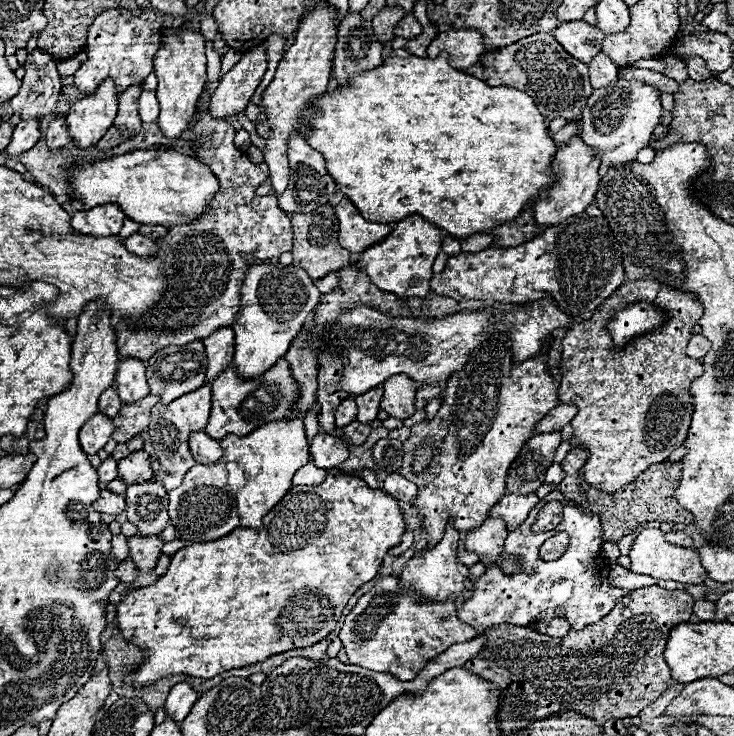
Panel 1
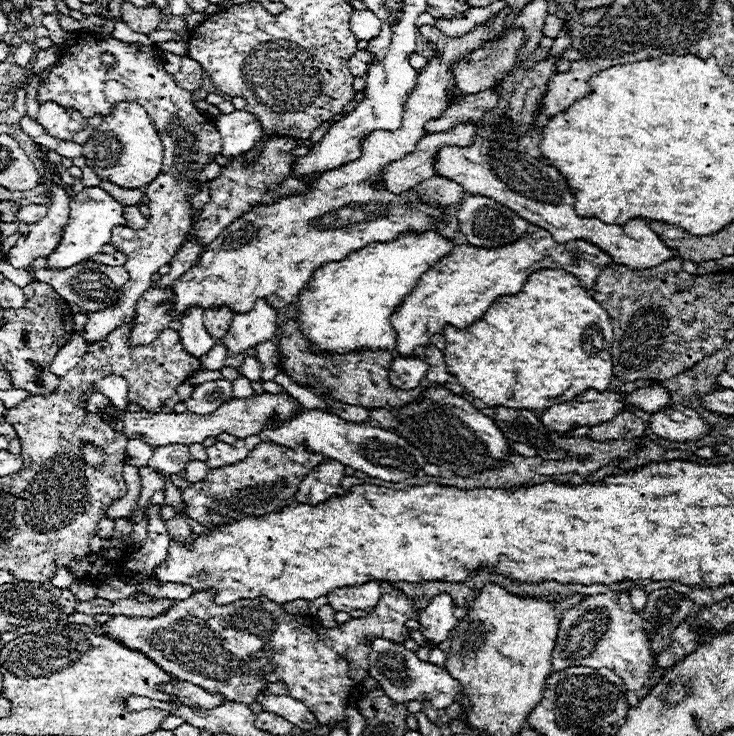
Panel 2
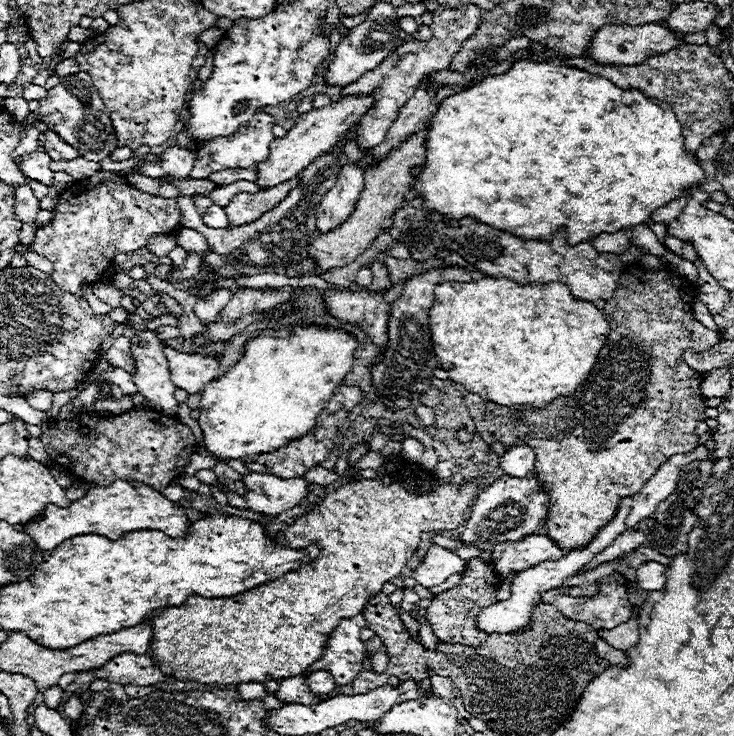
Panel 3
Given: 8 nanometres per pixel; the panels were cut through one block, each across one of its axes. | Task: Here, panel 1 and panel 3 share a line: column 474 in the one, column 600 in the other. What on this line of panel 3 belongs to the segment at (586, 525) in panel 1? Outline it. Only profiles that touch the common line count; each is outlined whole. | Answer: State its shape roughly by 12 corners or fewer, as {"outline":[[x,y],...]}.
{"outline":[[628,578],[598,580],[594,596],[570,596],[566,586],[542,594],[566,618],[596,630],[628,622]]}

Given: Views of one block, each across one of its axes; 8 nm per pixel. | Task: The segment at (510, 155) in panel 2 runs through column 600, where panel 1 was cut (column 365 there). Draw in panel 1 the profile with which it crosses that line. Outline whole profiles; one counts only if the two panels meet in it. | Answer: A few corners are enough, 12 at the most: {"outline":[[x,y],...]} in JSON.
{"outline":[[348,198],[334,206],[340,244],[352,254],[382,242],[388,224],[366,222]]}

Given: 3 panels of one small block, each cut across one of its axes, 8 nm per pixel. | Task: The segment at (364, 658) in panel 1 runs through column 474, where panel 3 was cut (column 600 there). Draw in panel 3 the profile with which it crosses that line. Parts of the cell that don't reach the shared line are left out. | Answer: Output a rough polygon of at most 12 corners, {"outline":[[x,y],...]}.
{"outline":[[638,608],[628,622],[598,636],[628,650],[638,644]]}

